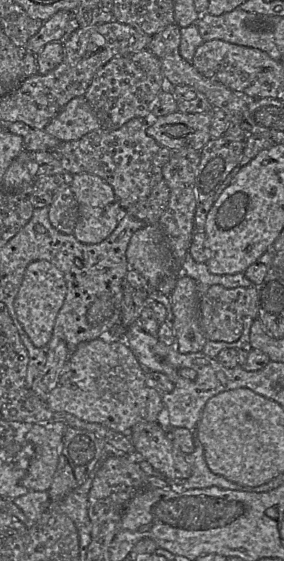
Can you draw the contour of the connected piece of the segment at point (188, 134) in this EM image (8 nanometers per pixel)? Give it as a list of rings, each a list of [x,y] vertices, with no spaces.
[[[175,112],[167,116],[152,118],[153,124],[147,129],[147,133],[157,143],[172,151],[194,150],[200,152],[212,139],[210,129],[213,121],[213,113],[182,113]]]

